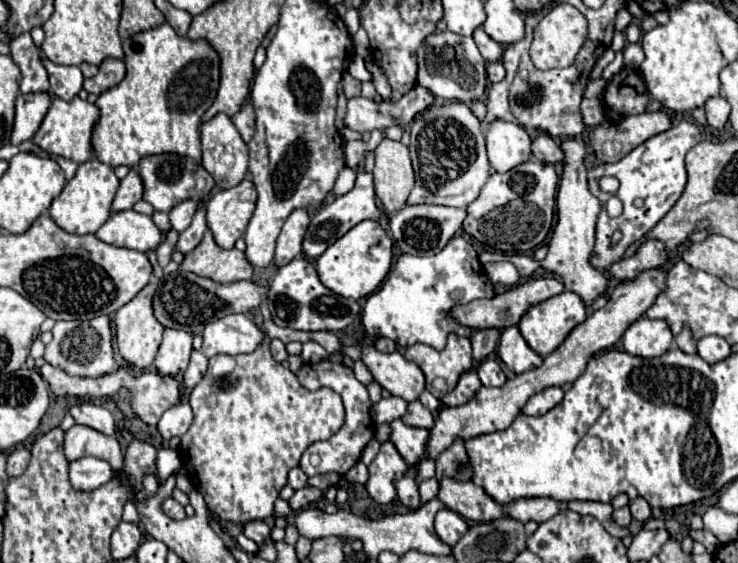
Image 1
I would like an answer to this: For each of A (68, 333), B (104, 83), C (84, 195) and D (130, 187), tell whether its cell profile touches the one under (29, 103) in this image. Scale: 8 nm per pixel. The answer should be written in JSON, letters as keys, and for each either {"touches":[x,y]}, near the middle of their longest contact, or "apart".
{"A":"apart","B":"apart","C":"apart","D":"apart"}

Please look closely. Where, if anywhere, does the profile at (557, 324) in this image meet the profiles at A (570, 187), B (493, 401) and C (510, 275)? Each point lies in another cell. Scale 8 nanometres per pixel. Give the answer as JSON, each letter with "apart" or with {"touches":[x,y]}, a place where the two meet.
{"A":{"touches":[578,295]},"B":{"touches":[567,335]},"C":"apart"}

